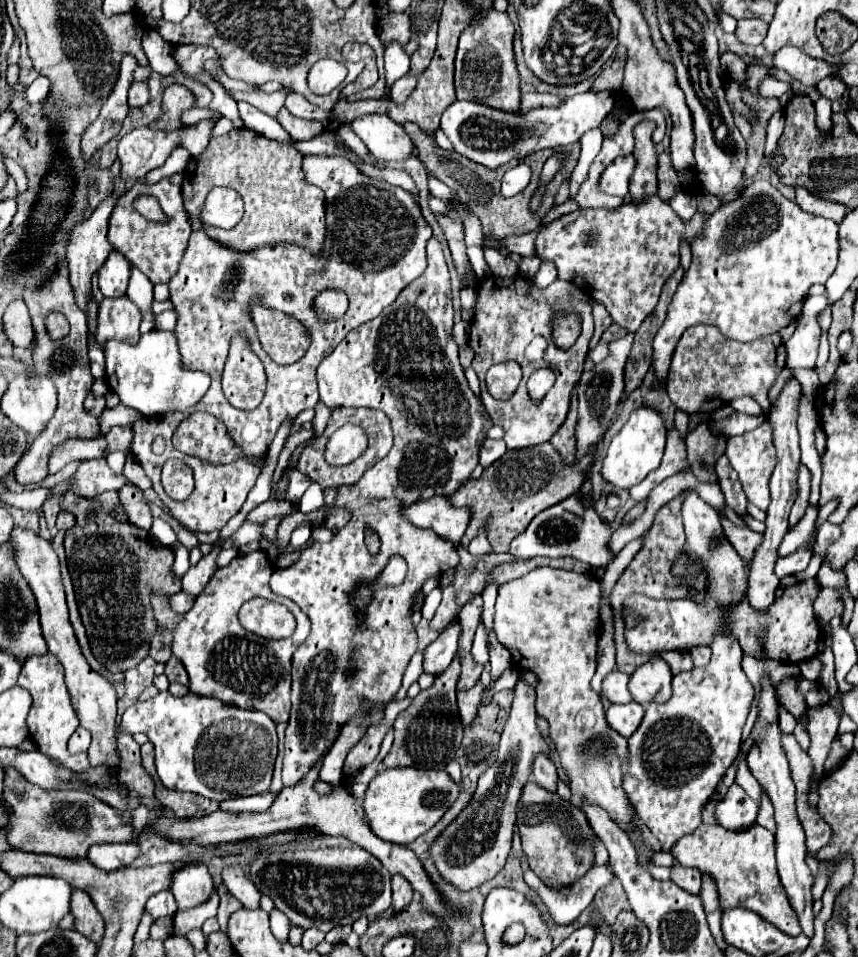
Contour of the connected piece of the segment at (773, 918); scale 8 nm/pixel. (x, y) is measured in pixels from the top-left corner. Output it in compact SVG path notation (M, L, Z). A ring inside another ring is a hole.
M701 824L699 830L687 834L687 838L681 838L675 844L673 854L681 866L699 868L701 872L709 872L717 880L719 902L723 910L747 908L751 912L757 912L767 922L775 924L785 934L797 936L801 932L797 914L789 904L789 898L777 876L775 836L763 826L755 824L747 830L733 832L725 830L723 826Z

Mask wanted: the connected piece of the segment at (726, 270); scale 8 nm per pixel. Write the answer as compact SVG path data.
M751 182L739 200L717 208L705 222L703 236L691 242L693 260L685 272L671 304L667 318L653 340L653 366L657 372L659 386L665 382L669 372L669 362L675 344L681 334L695 324L717 326L723 336L751 342L761 336L779 332L789 324L789 320L801 312L807 292L813 284L825 284L837 268L839 256L839 224L823 216L803 212L795 202L787 200L771 182Z

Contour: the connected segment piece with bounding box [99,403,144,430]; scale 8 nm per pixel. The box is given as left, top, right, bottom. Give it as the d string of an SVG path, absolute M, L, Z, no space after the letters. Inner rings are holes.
M120 403L117 408L111 408L111 410L105 410L99 418L103 430L111 430L113 426L127 426L132 428L133 424L144 416L136 410L129 408Z

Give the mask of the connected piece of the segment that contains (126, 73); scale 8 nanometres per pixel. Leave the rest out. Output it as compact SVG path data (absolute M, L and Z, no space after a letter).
M125 54L123 62L121 62L121 74L119 74L119 80L117 80L111 96L103 104L97 120L83 134L83 142L81 142L83 158L91 158L103 144L107 144L111 138L115 138L119 134L121 124L129 110L127 90L133 82L133 74L137 68L139 68L137 58L133 54Z

